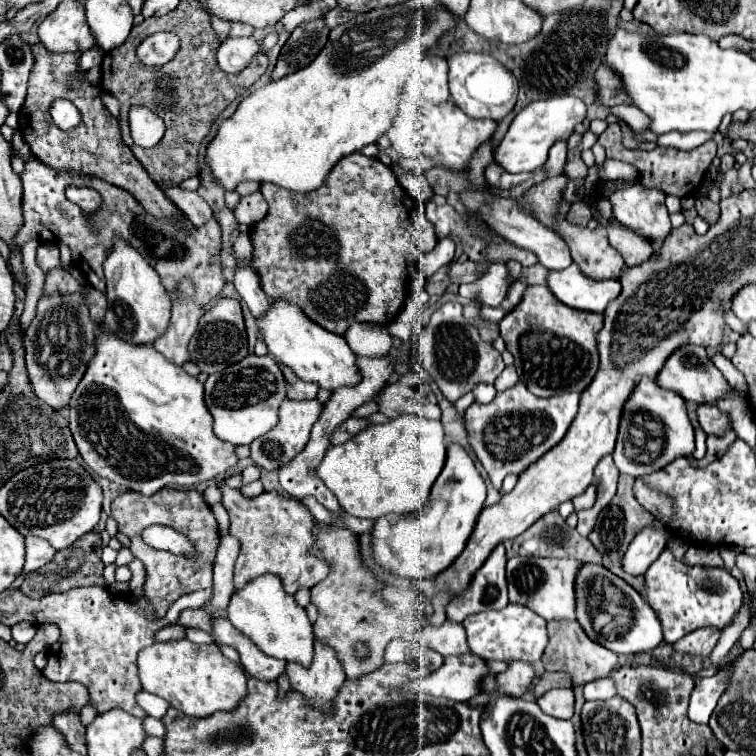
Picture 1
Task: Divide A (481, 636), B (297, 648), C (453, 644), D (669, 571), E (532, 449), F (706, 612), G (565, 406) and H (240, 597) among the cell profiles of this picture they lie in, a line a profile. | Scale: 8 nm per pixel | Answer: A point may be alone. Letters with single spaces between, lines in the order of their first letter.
A
B H
C
D F
E G

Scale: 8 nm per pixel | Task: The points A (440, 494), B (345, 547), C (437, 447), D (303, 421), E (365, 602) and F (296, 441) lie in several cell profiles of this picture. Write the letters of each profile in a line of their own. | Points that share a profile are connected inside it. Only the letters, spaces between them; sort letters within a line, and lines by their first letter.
A
B E
C
D F

